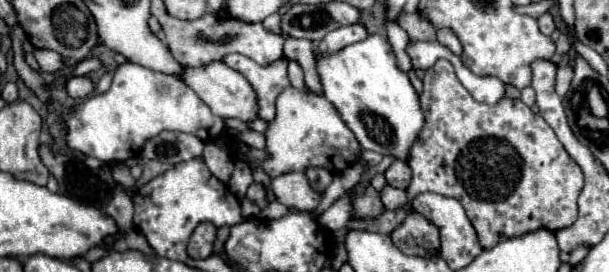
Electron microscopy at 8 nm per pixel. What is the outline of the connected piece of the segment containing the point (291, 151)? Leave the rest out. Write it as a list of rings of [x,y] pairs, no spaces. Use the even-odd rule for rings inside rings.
[[[287,87],[277,97],[277,117],[265,131],[269,159],[261,163],[263,171],[273,179],[291,171],[305,171],[309,167],[325,167],[331,173],[341,173],[353,165],[359,153],[359,141],[351,129],[341,121],[337,109],[323,97],[311,91],[297,91]]]

